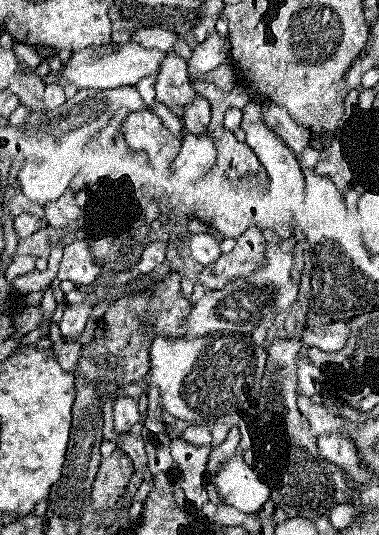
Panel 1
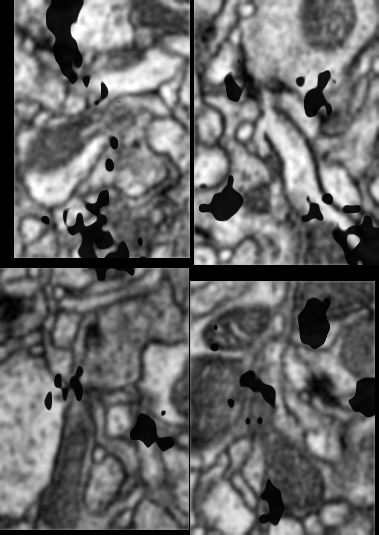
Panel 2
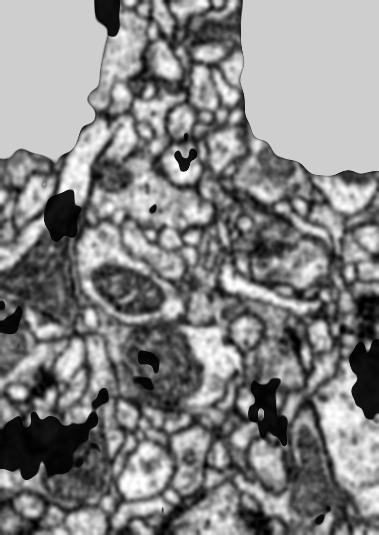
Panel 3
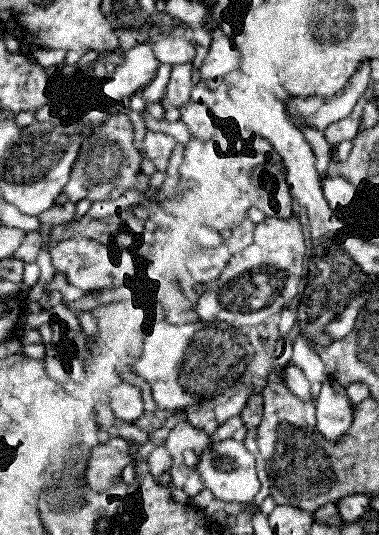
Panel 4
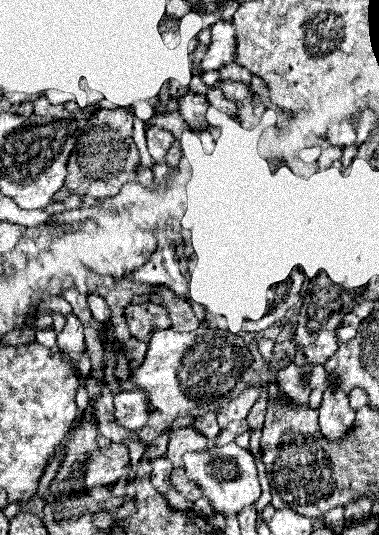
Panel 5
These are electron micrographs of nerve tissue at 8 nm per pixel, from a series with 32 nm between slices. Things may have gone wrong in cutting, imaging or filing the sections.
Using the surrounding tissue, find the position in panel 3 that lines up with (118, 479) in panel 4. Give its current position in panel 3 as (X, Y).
(259, 479)

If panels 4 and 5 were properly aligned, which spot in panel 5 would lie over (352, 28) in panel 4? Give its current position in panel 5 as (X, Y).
(341, 42)

